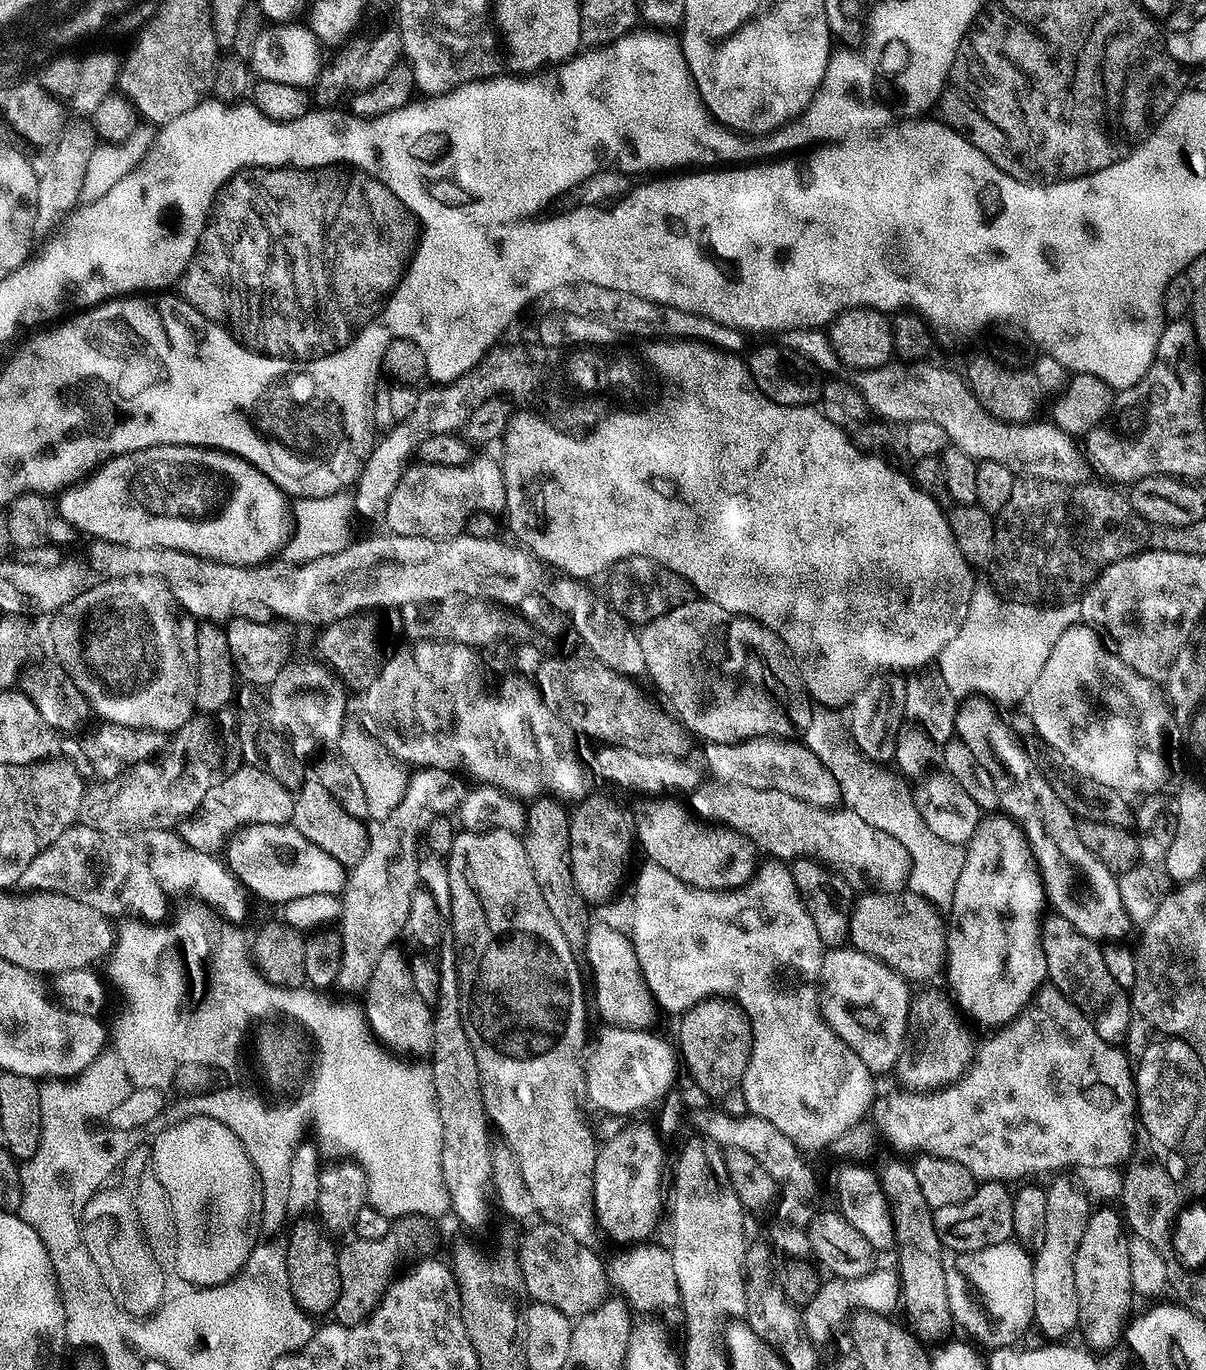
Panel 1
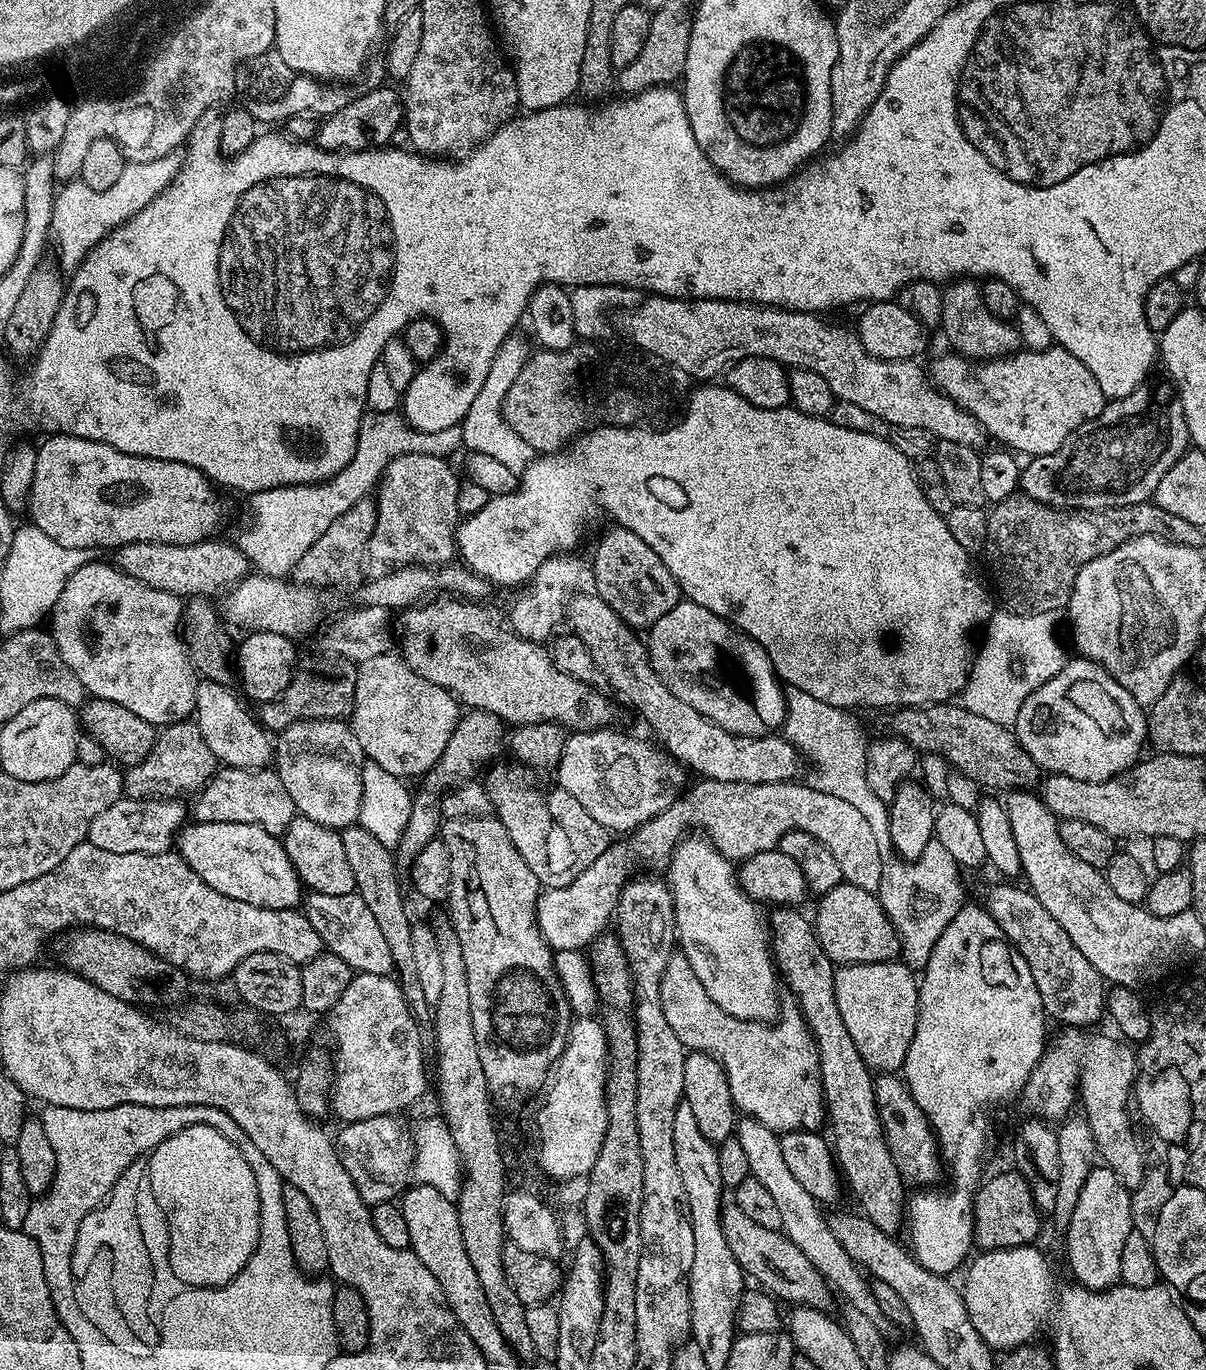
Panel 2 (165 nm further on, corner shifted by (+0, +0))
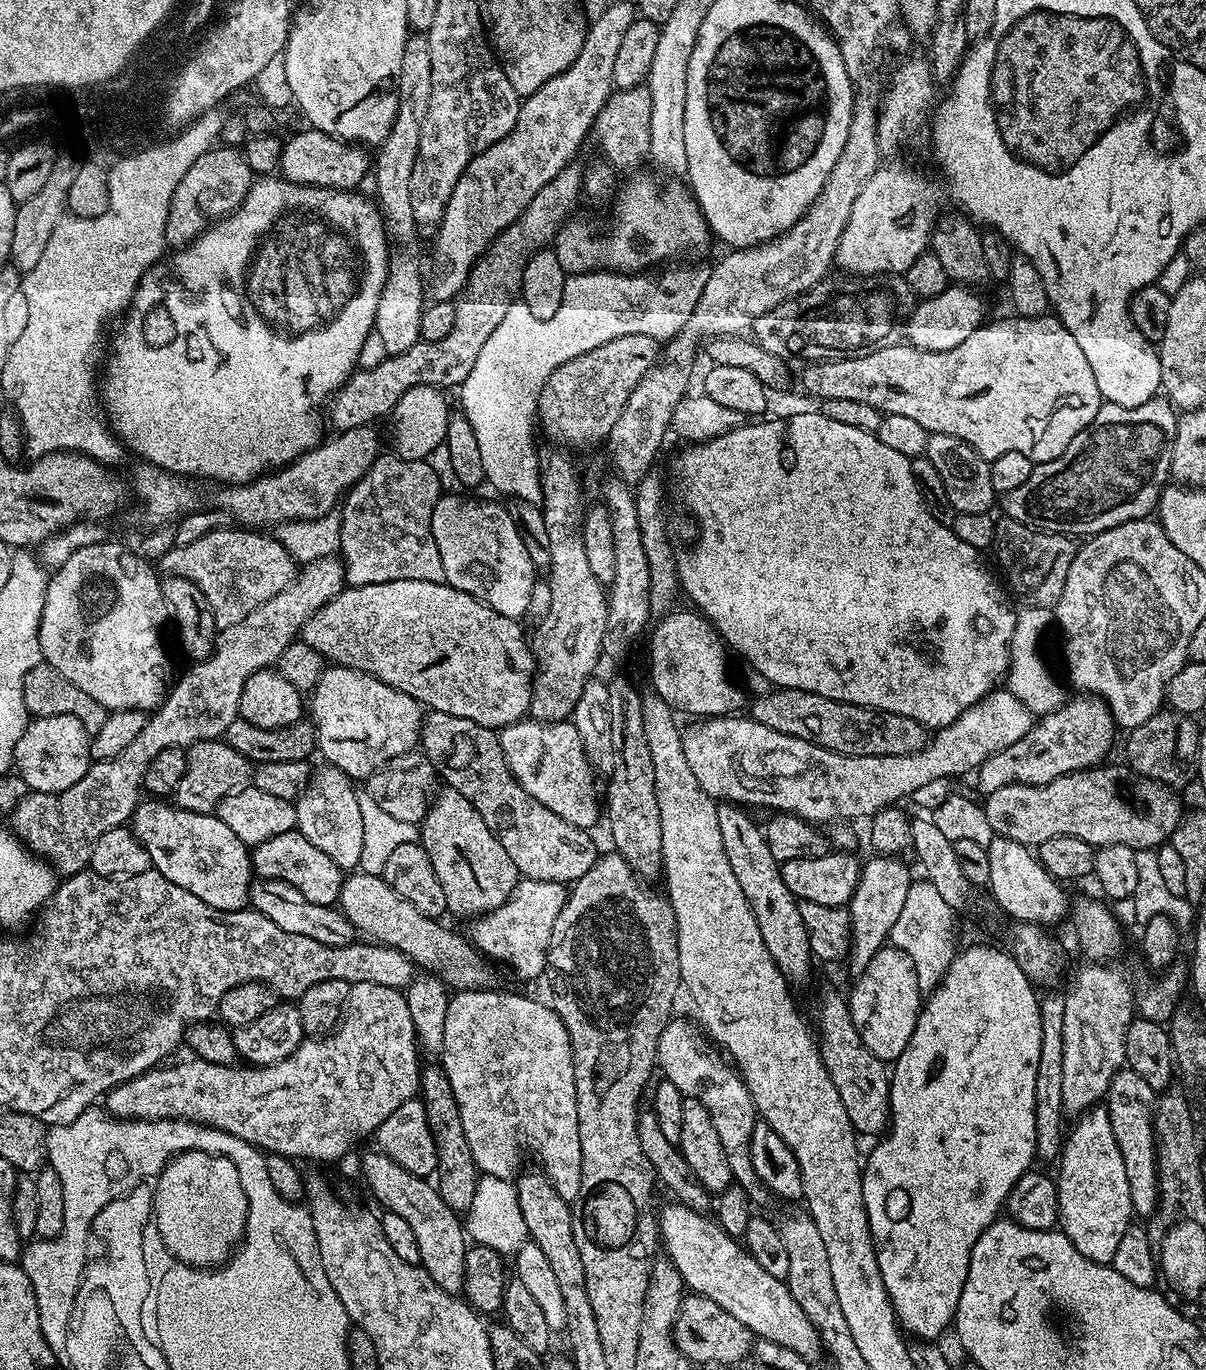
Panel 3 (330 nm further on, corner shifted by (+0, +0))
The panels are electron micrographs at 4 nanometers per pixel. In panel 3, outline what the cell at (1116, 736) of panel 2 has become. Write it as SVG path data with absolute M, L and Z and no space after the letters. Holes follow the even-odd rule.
M1076 694L1058 710L1037 719L1026 738L1018 738L1018 742L1014 742L1014 746L1006 746L1004 752L1022 753L1028 770L1046 772L1050 779L1057 780L1059 776L1103 765L1116 732L1118 725L1112 718L1112 712L1099 696Z

